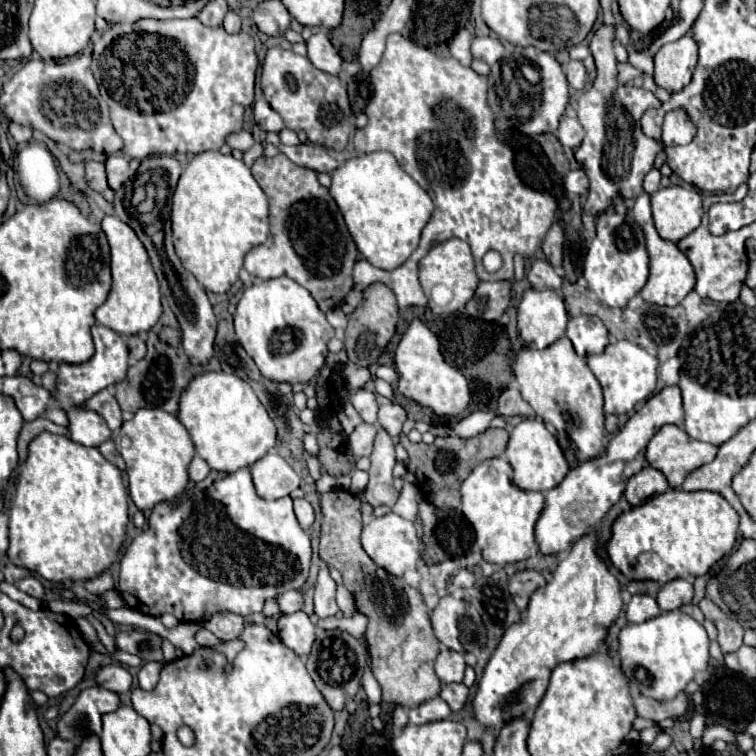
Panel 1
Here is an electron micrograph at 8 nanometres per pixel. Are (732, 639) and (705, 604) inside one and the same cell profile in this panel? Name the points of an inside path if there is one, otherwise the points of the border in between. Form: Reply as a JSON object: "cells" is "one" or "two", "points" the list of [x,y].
{"cells":"one","points":[[724,620]]}

